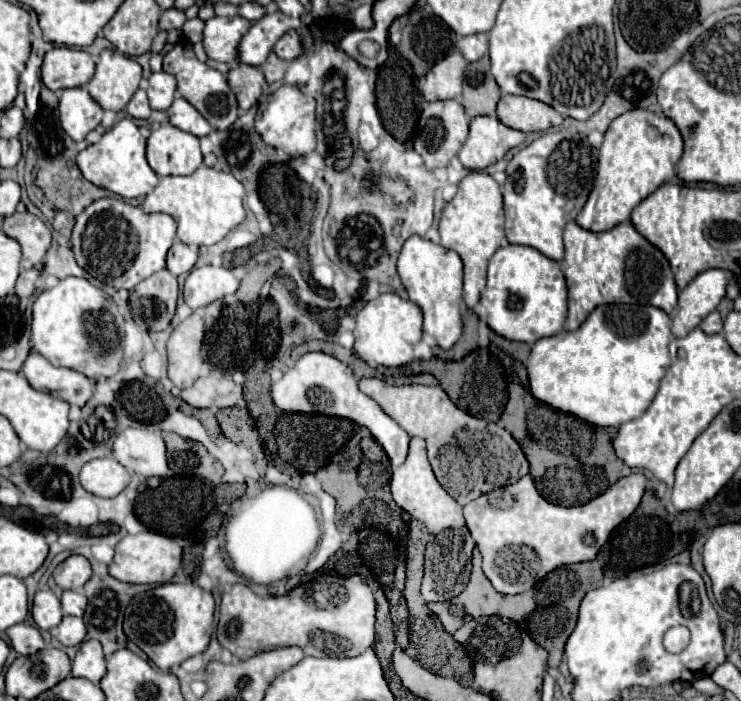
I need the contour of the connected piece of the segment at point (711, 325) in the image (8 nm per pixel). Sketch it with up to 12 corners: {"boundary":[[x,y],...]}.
{"boundary":[[717,310],[699,324],[705,334],[719,334],[723,330]]}

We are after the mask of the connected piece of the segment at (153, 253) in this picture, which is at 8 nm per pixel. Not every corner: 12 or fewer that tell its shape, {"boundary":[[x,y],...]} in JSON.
{"boundary":[[89,204],[73,228],[81,268],[135,288],[165,268],[169,214]]}

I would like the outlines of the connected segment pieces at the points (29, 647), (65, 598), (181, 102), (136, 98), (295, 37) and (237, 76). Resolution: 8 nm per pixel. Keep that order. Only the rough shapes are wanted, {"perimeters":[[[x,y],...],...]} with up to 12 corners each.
{"perimeters":[[[25,622],[7,628],[15,652],[45,648],[39,628]],[[67,590],[61,596],[65,614],[81,618],[87,598]],[[181,96],[171,104],[169,122],[197,138],[211,124]],[[137,90],[127,104],[131,118],[149,118],[145,90]],[[289,30],[275,44],[275,54],[293,60],[301,54],[303,44],[295,30]],[[235,64],[227,80],[241,112],[257,104],[265,86],[261,70]]]}

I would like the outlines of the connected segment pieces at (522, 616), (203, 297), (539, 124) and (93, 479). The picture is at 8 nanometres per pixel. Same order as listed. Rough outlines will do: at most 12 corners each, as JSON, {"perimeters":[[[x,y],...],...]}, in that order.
{"perimeters":[[[473,550],[471,580],[433,602],[449,634],[477,616],[527,622],[559,666],[583,596],[603,584],[597,560],[549,572],[501,596]],[[209,266],[217,280],[185,280],[183,298],[197,310],[239,288],[225,266]],[[501,96],[497,116],[509,128],[543,132],[563,122],[541,100]],[[113,458],[83,466],[87,492],[113,498],[129,484],[129,472]]]}

